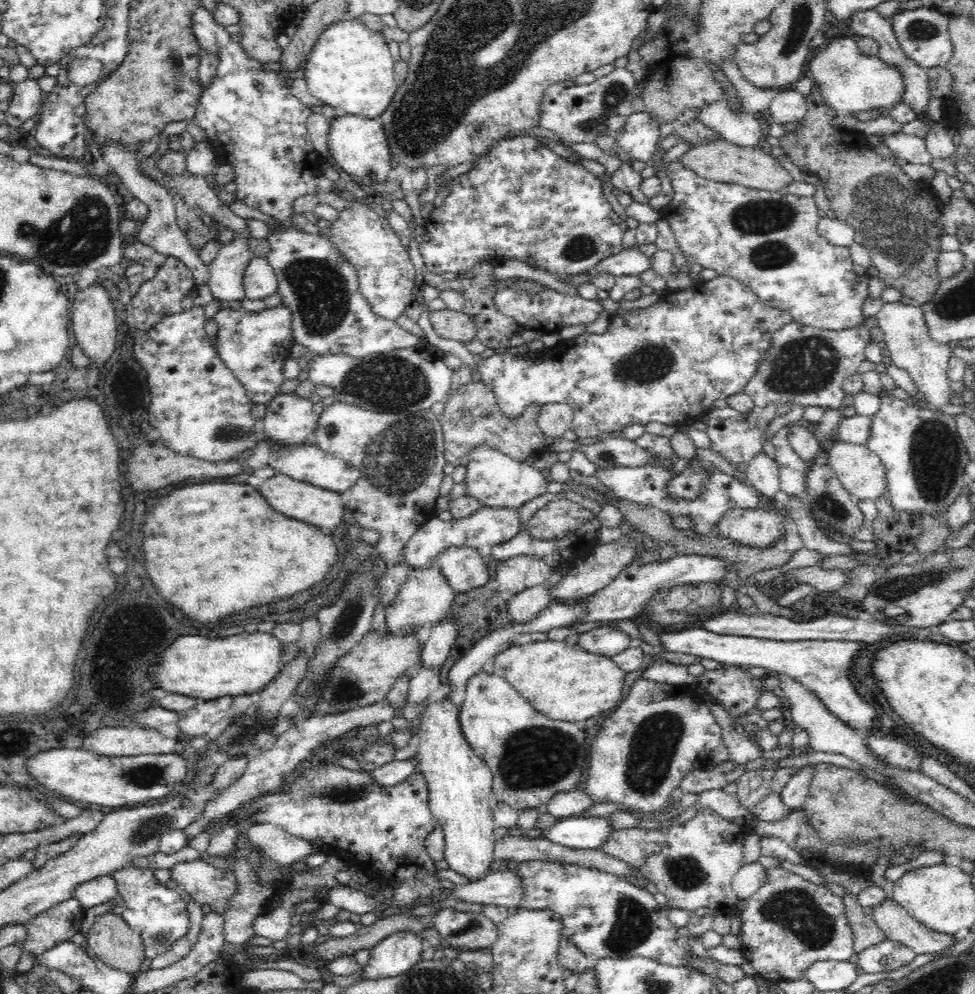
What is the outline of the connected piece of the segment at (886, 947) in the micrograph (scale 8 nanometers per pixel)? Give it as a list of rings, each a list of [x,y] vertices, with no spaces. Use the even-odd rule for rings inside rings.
[[[884,940],[876,946],[870,946],[870,948],[857,953],[857,966],[864,973],[889,972],[900,968],[900,966],[910,964],[916,955],[914,949],[900,942]]]

